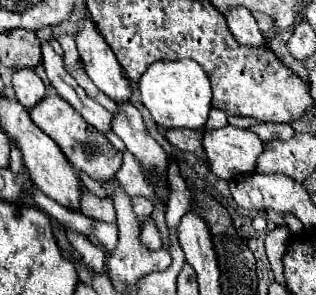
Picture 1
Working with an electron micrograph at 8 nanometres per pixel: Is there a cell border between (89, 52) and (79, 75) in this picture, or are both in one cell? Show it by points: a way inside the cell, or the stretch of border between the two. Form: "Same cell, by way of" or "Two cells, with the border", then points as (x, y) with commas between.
Two cells, with the border (74, 38), (76, 47), (78, 47), (81, 64), (88, 77), (92, 79), (94, 85), (100, 91), (103, 91), (112, 101), (118, 104)

